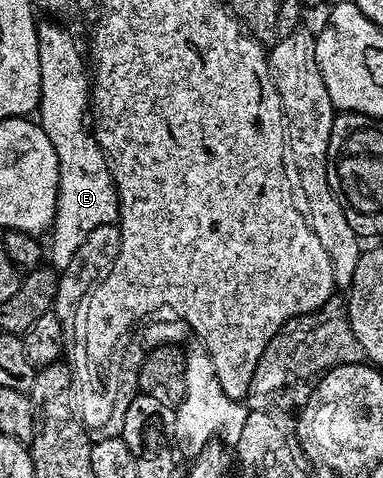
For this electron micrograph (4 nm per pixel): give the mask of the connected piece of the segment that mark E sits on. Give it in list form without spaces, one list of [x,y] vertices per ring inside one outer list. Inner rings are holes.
[[[75,71],[58,80],[50,77],[41,77],[40,80],[40,106],[38,109],[38,123],[45,130],[54,146],[55,154],[59,160],[59,198],[56,201],[56,214],[53,226],[50,230],[50,260],[51,267],[58,272],[64,270],[70,264],[74,251],[82,246],[82,242],[89,236],[91,230],[98,226],[117,223],[121,212],[120,195],[114,185],[112,173],[108,165],[108,159],[101,150],[95,135],[84,124],[84,108],[87,109],[89,101],[90,85],[87,75],[78,74]]]

